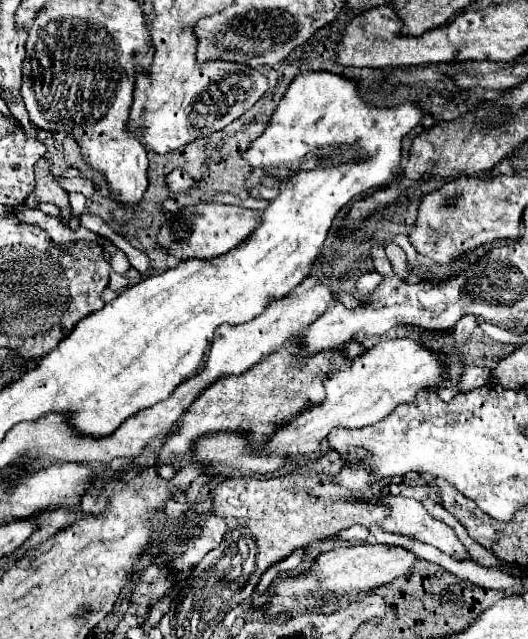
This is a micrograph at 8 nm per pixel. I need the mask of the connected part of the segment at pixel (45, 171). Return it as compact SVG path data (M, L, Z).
M38 159L34 167L36 167L36 185L32 191L32 197L38 203L26 203L26 205L30 209L36 209L40 203L54 203L54 205L57 203L57 206L60 207L62 221L68 223L72 217L68 193L58 187L58 181L50 173L50 163L46 159Z

